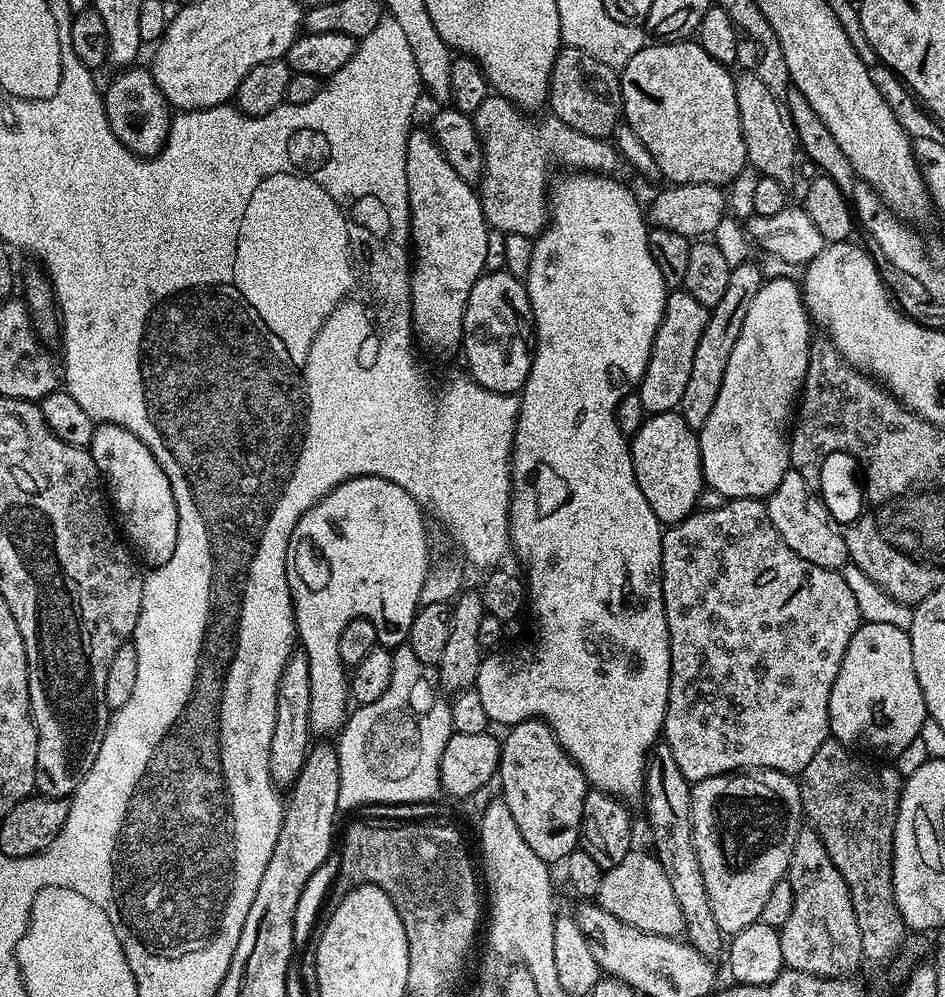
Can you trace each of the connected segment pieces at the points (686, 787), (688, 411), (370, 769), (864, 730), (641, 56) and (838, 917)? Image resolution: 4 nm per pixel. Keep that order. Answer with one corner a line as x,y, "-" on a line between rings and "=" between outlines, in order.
657,743
652,749
644,770
644,794
642,805
648,815
648,832
652,835
651,851
656,861
666,870
666,879
674,890
674,898
684,915
686,942
709,958
723,953
726,948
726,933
718,926
714,910
710,910
710,894
706,894
706,882
702,882
702,866
698,866
698,850
694,850
692,833
692,789
690,781
678,770
670,746
=
737,263
718,306
709,311
706,330
702,330
702,338
698,338
698,350
694,350
694,367
690,370
686,394
682,394
682,402
678,409
680,416
693,430
699,430
706,418
710,418
710,410
714,410
714,398
718,396
722,374
726,372
726,362
730,362
734,342
738,342
738,334
742,334
742,322
746,322
750,302
754,294
758,294
761,283
762,275
760,276
758,265
=
412,648
395,649
392,661
394,675
386,694
378,702
355,707
339,733
339,811
370,804
420,804
441,795
442,750
454,731
449,701
442,695
433,669
418,662
=
886,622
861,623
854,638
850,638
850,646
846,646
838,678
834,678
834,686
830,690
828,730
831,739
876,758
895,758
910,742
920,738
920,731
927,719
928,707
922,698
922,686
918,686
918,674
914,674
914,650
907,631
898,626
889,626
=
692,38
687,40
673,40
671,42
645,43
644,48
638,50
638,54
634,54
634,58
630,58
630,62
626,62
624,68
619,69
620,103
622,105
623,123
628,124
630,130
634,130
634,134
638,134
638,138
642,138
642,146
646,146
646,150
650,150
650,158
654,158
654,162
658,162
660,175
668,184
706,182
707,184
728,186
731,185
732,180
748,164
746,142
742,138
742,126
738,118
738,98
734,98
736,81
733,73
730,74
728,72
731,71
725,65
714,62
714,58
710,58
710,54
706,54
706,50
702,50
700,43
=
801,827
794,842
786,879
790,882
790,890
794,890
794,910
790,910
790,916
778,930
785,969
793,968
799,972
809,972
815,976
829,978
851,977
855,973
852,971
864,960
862,934
858,934
858,918
854,918
854,902
850,902
850,890
846,886
846,878
838,874
838,866
830,862
830,854
826,854
822,838
818,838
818,834
812,831
811,827

